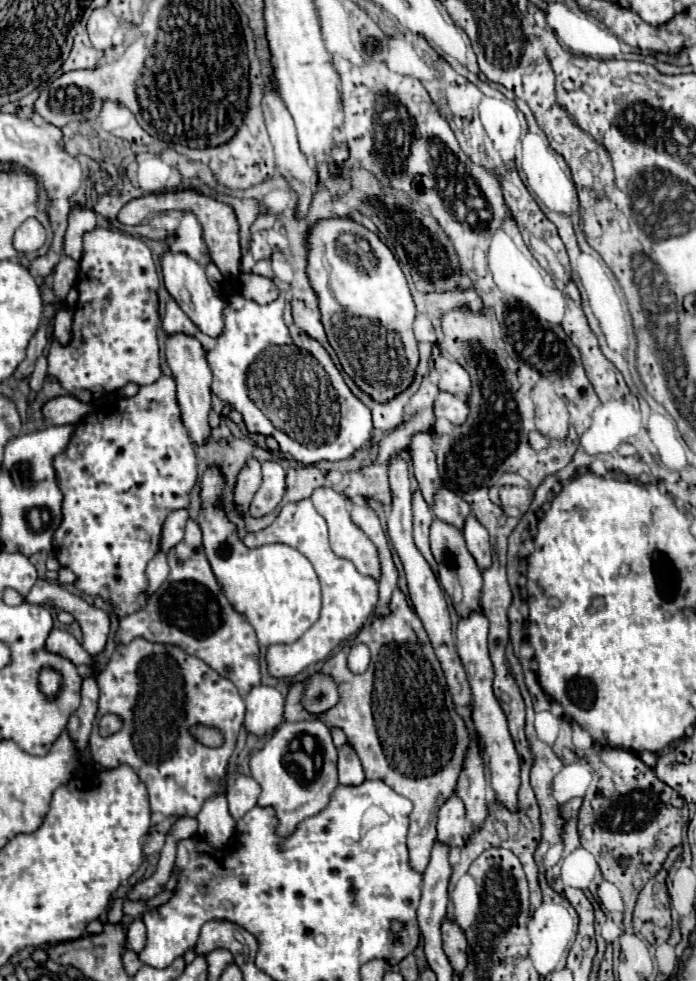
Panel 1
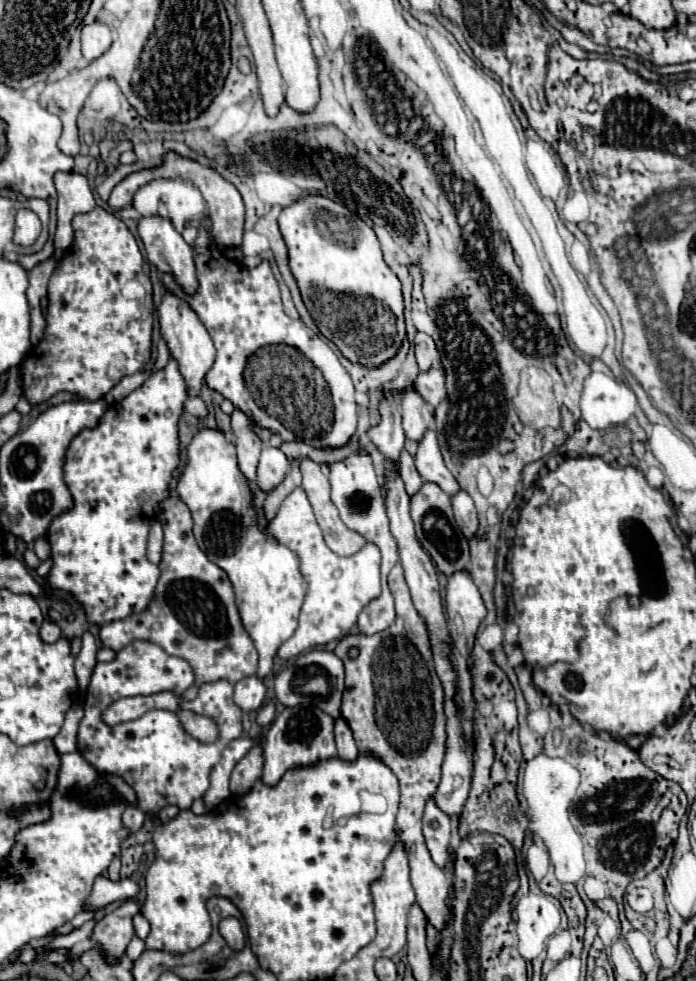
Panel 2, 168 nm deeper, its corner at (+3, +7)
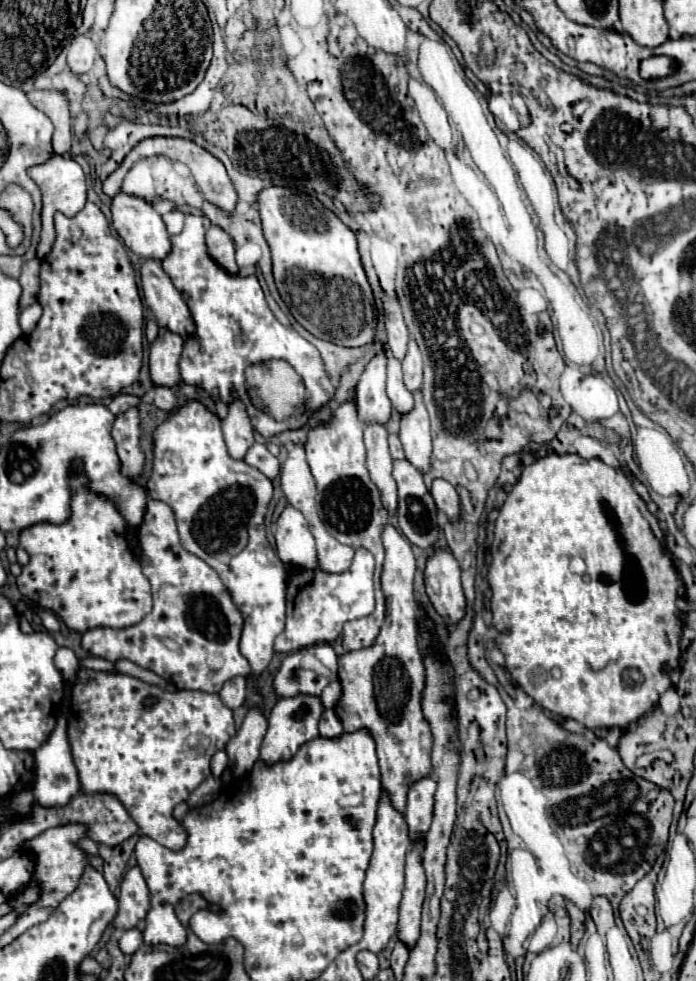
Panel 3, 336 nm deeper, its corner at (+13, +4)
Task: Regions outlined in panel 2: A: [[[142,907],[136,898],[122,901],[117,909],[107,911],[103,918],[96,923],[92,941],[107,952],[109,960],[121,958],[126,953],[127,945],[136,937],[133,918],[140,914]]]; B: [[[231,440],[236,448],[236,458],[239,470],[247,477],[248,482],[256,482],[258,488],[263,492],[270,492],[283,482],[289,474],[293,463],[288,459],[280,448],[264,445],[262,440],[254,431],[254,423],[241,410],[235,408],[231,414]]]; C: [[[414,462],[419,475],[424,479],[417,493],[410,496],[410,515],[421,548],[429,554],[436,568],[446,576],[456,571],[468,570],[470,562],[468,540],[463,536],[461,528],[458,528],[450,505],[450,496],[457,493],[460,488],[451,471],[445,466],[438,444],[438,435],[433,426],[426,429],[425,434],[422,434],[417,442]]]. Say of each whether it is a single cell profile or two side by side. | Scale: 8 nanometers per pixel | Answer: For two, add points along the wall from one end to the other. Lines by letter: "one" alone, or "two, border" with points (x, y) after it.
A: one
B: two, border (265, 445), (259, 453), (255, 471), (256, 481)
C: two, border (424, 480), (435, 482), (450, 495)

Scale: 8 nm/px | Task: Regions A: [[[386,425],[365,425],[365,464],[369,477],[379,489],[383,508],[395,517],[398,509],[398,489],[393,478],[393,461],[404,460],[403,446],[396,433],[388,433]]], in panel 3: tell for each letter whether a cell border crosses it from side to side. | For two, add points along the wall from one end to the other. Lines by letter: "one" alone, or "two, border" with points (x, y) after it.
A: two, border (388, 433), (387, 446), (393, 460)

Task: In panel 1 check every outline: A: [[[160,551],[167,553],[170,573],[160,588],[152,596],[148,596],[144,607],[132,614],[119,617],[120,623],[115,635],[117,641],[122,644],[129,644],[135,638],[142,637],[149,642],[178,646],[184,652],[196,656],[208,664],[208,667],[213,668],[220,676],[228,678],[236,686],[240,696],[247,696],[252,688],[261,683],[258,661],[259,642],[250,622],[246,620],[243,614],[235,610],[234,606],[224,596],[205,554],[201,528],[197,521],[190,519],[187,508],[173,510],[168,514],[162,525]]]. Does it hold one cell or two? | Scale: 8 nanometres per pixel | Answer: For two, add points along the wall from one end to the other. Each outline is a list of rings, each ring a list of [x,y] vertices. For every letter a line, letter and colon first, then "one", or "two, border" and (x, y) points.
A: two, border (189, 518), (184, 527), (183, 537), (166, 552)

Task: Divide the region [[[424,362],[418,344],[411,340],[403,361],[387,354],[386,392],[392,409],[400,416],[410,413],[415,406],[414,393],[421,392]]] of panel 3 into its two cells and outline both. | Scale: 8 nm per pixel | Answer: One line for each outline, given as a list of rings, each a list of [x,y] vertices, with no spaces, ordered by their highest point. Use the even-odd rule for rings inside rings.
[[[411,340],[402,361],[402,374],[407,390],[421,392],[424,380],[424,362],[418,344]]]
[[[387,354],[387,384],[386,392],[392,404],[392,409],[400,416],[410,413],[415,406],[414,393],[407,390],[402,374],[402,361]]]

